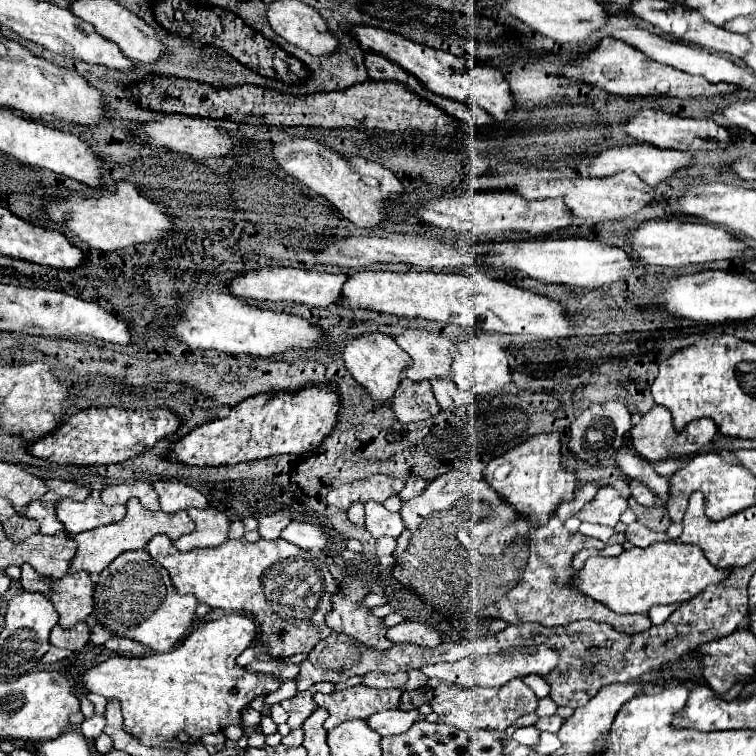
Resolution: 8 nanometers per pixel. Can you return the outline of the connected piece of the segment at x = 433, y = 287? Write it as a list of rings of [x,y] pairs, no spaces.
[[[357,272],[343,284],[339,308],[367,308],[397,316],[423,316],[437,322],[451,322],[461,326],[479,326],[485,332],[507,332],[533,336],[557,344],[563,338],[575,336],[565,320],[565,310],[539,294],[495,280],[489,274],[445,274],[445,272]]]

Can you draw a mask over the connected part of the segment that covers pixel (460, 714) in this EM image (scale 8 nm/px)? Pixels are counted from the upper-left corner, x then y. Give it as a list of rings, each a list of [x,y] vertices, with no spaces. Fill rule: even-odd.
[[[515,678],[515,680],[507,682],[489,700],[483,700],[475,692],[455,690],[451,686],[437,686],[433,692],[435,692],[435,696],[429,702],[429,706],[439,716],[439,722],[451,724],[451,726],[461,728],[461,730],[471,730],[471,728],[473,730],[507,730],[519,716],[533,714],[537,710],[537,696],[533,694],[533,690],[521,678]]]

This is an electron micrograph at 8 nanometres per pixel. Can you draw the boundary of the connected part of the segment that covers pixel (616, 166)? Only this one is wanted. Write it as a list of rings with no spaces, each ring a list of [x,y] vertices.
[[[631,144],[631,146],[613,146],[595,156],[583,156],[581,164],[589,172],[589,176],[607,176],[607,174],[615,174],[619,170],[621,172],[633,170],[641,180],[645,180],[645,184],[655,186],[655,184],[663,182],[667,176],[671,176],[675,170],[689,166],[691,154],[683,152],[683,150],[673,150],[673,148],[659,148],[653,144]]]

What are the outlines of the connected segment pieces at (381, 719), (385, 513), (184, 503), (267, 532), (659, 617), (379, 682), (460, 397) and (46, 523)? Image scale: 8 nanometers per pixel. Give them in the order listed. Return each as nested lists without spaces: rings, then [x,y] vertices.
[[[413,708],[413,710],[383,710],[383,712],[377,712],[375,716],[367,718],[367,724],[371,728],[375,728],[381,736],[393,736],[393,734],[401,734],[401,732],[407,732],[407,728],[413,726],[413,722],[417,720],[419,716],[419,710]]]
[[[369,500],[365,502],[365,528],[371,532],[373,538],[379,538],[385,534],[397,538],[405,526],[399,512],[389,512],[383,504]]]
[[[153,480],[153,488],[159,494],[163,512],[177,512],[185,508],[205,508],[207,498],[193,486],[177,482],[177,480]]]
[[[271,514],[271,516],[261,516],[259,518],[259,534],[261,538],[273,540],[281,536],[281,530],[291,522],[291,518],[283,514]]]
[[[677,604],[653,606],[651,612],[649,612],[649,618],[653,620],[653,624],[661,624],[663,620],[667,620],[667,616],[669,616],[675,608],[677,608]]]
[[[369,672],[363,676],[363,684],[371,688],[403,688],[407,682],[407,674],[383,674],[383,672]]]
[[[433,378],[431,386],[433,386],[433,394],[443,410],[453,410],[453,408],[473,400],[473,394],[469,390],[467,392],[459,390],[451,378]]]
[[[33,500],[27,508],[25,508],[27,518],[35,518],[41,524],[41,532],[43,534],[55,534],[59,530],[63,530],[63,524],[57,520],[57,512],[55,512],[55,504],[53,502],[43,502],[43,500]]]

